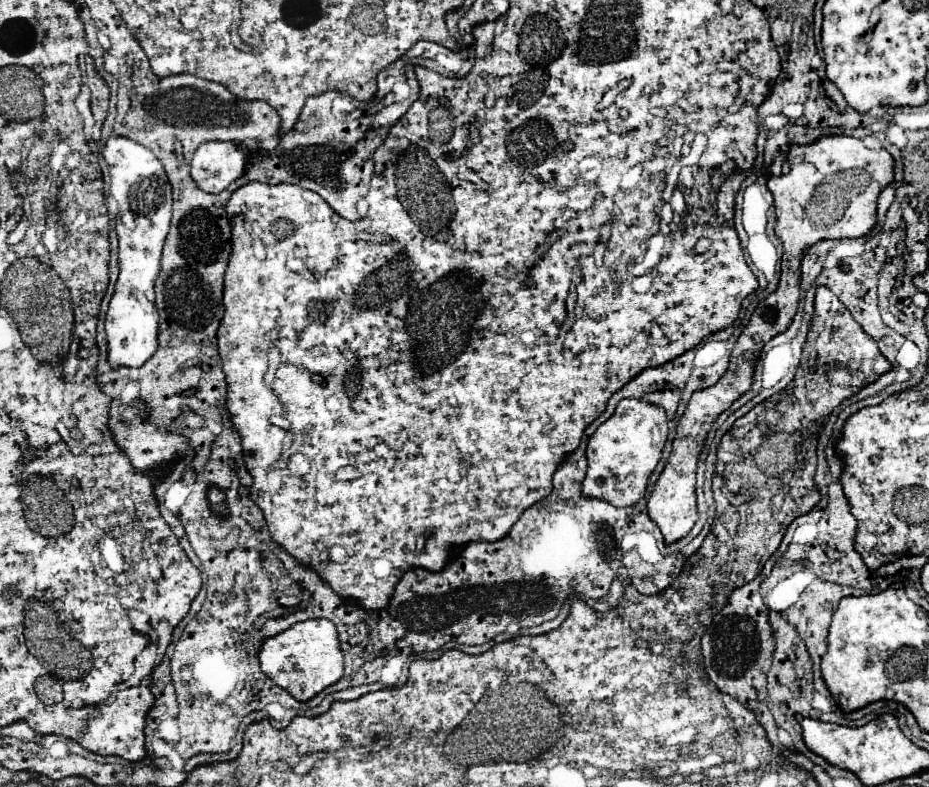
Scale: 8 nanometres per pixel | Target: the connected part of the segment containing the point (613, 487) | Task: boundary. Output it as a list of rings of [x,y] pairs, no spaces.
[[[622,399],[614,415],[604,421],[588,441],[588,473],[582,483],[586,497],[604,499],[616,507],[636,505],[646,491],[650,473],[660,461],[668,435],[668,419],[662,407],[640,401]]]

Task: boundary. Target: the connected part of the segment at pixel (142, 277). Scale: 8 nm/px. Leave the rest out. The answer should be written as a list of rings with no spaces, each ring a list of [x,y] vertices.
[[[110,137],[102,151],[108,167],[110,167],[110,195],[120,203],[120,213],[116,219],[116,233],[120,241],[120,275],[116,283],[116,291],[110,301],[110,309],[106,313],[106,339],[108,339],[108,363],[112,367],[142,367],[158,349],[158,311],[154,303],[154,281],[160,273],[160,257],[162,247],[170,229],[172,219],[172,185],[166,177],[164,165],[160,159],[144,145],[128,139],[128,137]]]

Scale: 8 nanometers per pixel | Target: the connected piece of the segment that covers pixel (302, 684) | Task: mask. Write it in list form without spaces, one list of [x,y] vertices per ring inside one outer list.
[[[308,619],[296,623],[276,637],[266,639],[260,651],[260,667],[278,687],[290,691],[294,699],[302,703],[310,701],[322,689],[334,685],[340,679],[340,675],[334,673],[344,673],[340,641],[334,623],[330,623],[328,619]]]

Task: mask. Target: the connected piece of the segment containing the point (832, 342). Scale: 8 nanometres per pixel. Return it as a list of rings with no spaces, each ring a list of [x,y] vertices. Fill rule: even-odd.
[[[826,287],[816,289],[816,311],[808,329],[804,343],[800,367],[796,379],[790,383],[788,391],[802,387],[802,459],[816,459],[818,433],[824,427],[826,417],[834,407],[838,407],[846,397],[858,393],[862,387],[874,383],[880,375],[890,371],[890,363],[878,351],[874,339],[870,339],[862,327],[852,319],[850,311],[840,303],[840,299]],[[834,367],[848,367],[852,381],[848,385],[832,385],[826,379]]]

